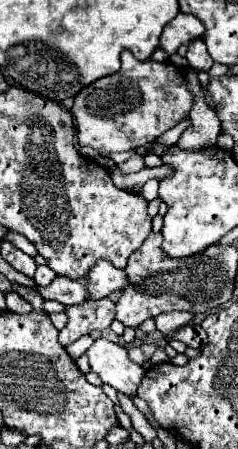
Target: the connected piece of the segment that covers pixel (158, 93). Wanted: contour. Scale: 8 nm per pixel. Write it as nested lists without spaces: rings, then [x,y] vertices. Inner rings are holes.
[[[129,50],[121,52],[121,70],[95,80],[75,96],[71,108],[77,126],[79,146],[89,146],[101,156],[127,152],[153,144],[163,132],[173,128],[193,104],[183,72],[171,62],[139,62]]]

